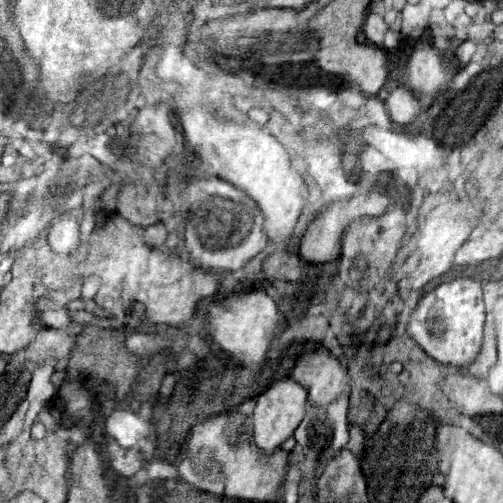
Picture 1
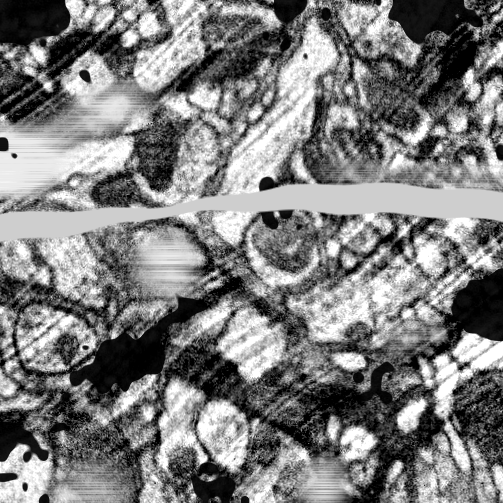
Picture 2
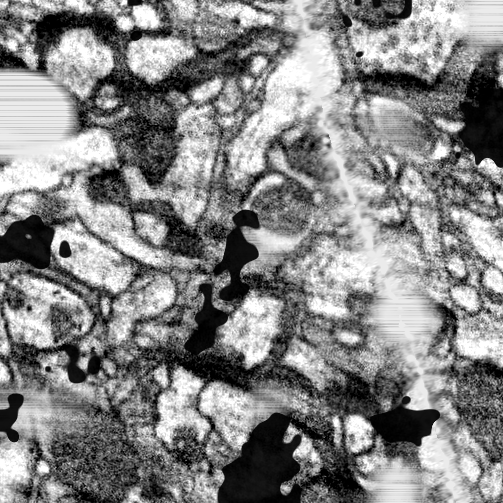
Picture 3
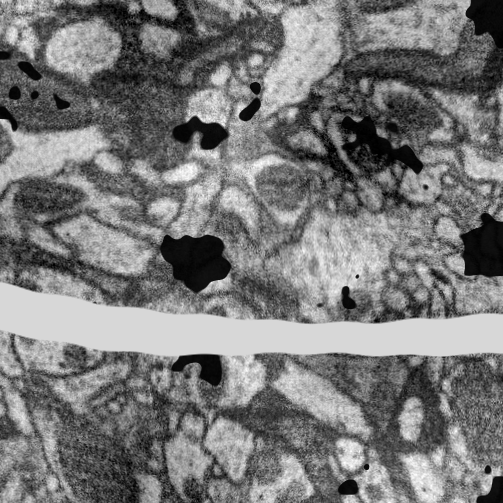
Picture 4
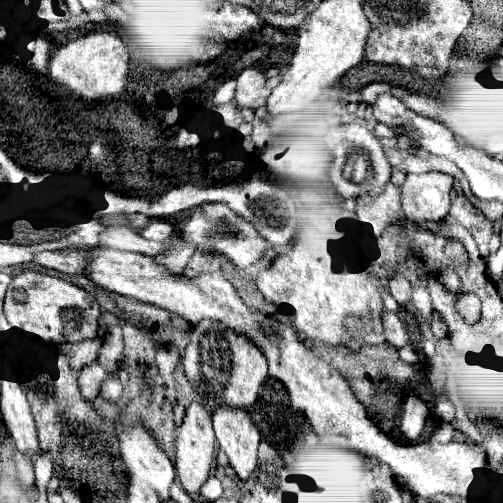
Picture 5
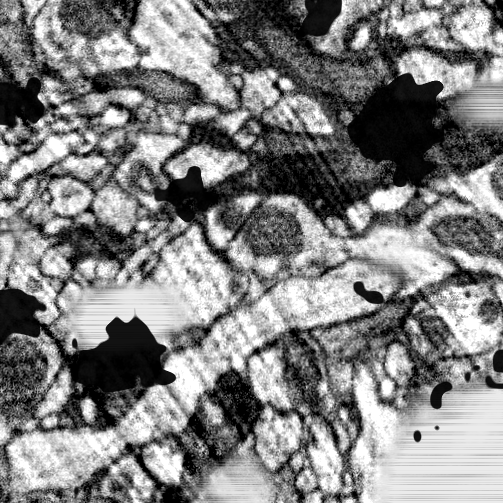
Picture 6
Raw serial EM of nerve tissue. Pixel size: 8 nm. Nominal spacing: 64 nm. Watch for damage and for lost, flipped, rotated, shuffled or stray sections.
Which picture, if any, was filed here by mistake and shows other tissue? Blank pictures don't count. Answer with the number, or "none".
none

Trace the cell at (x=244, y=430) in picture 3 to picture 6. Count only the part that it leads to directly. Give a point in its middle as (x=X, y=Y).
(x=277, y=437)

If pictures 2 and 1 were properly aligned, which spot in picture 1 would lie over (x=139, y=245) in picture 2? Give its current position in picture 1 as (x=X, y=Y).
(x=369, y=233)

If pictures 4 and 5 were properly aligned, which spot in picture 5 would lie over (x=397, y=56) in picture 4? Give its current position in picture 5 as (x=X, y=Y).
(x=395, y=69)

